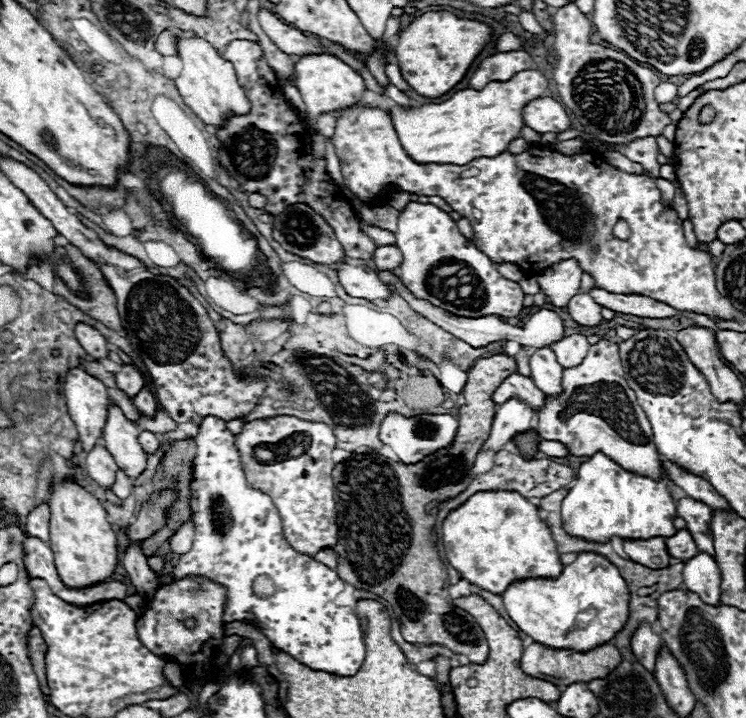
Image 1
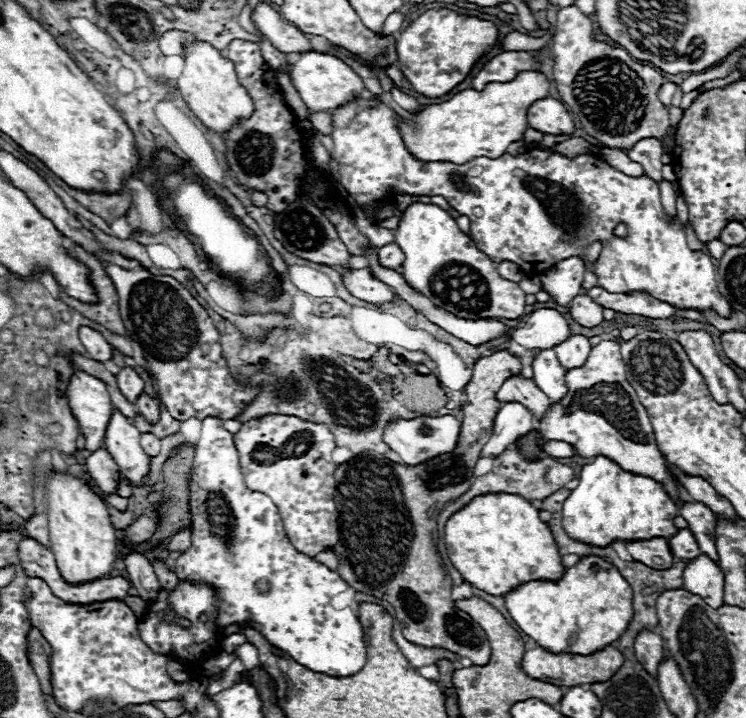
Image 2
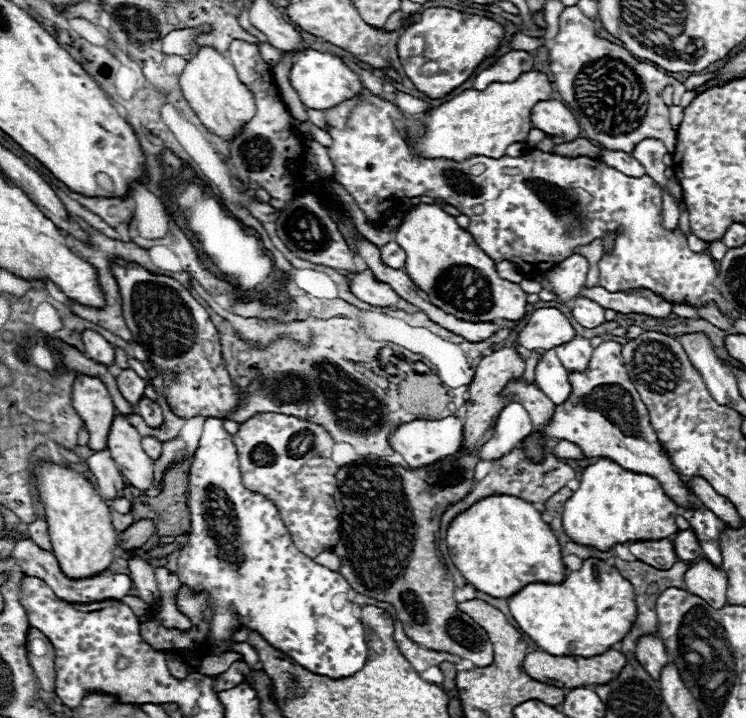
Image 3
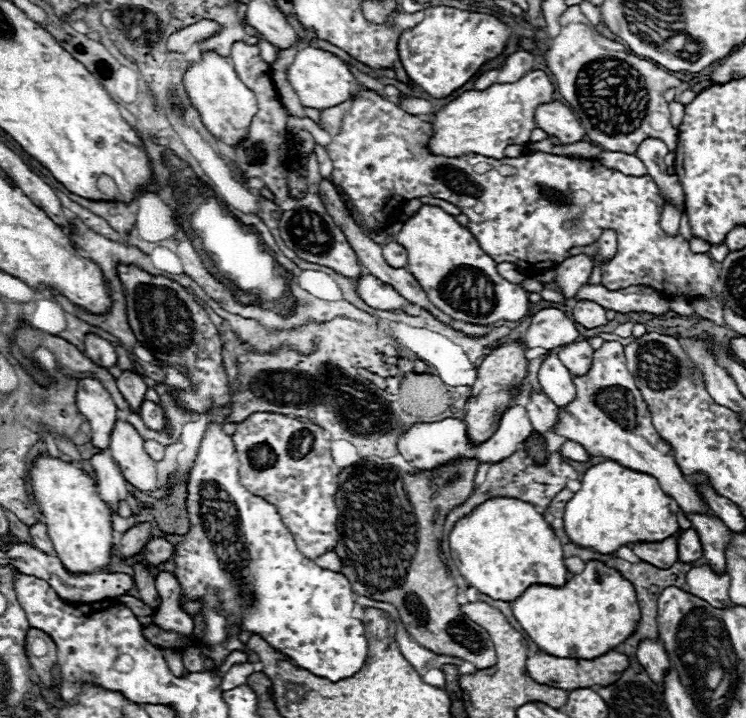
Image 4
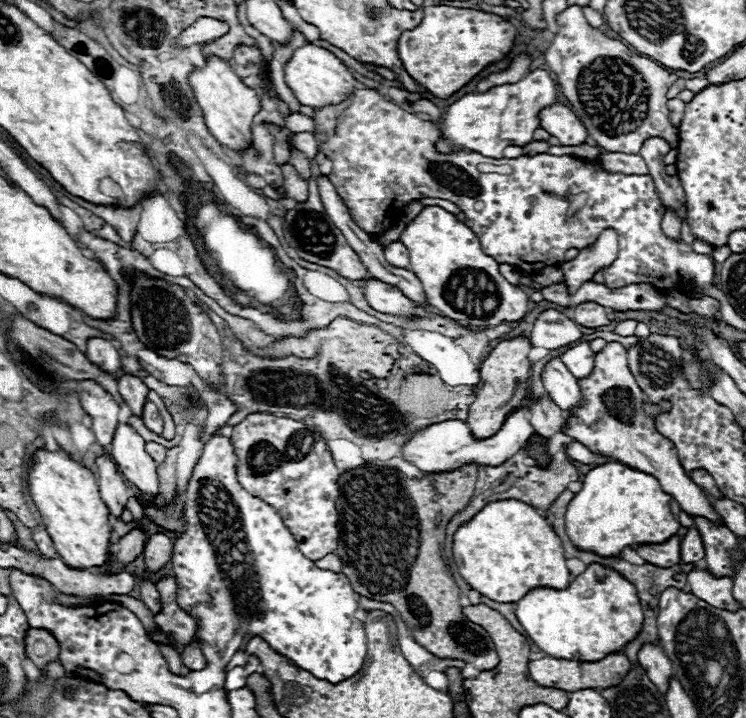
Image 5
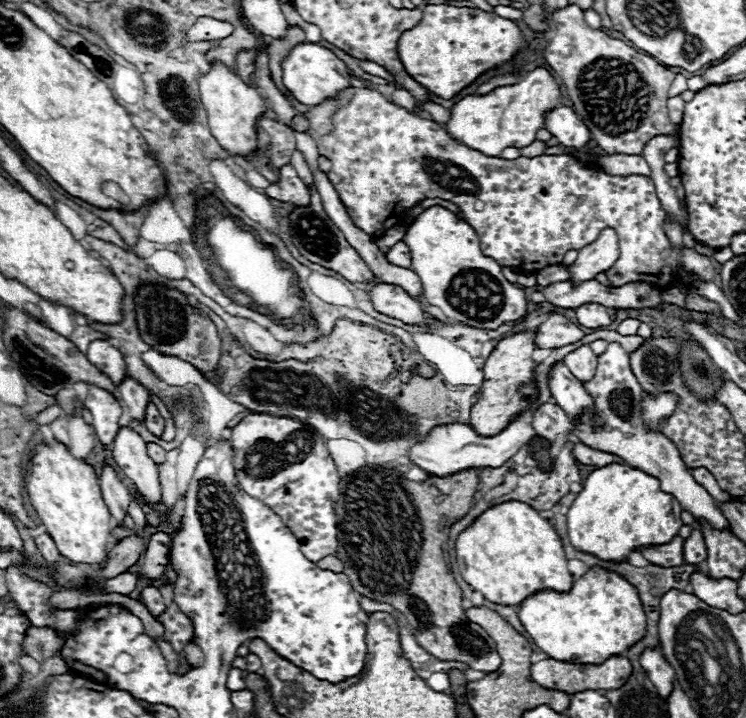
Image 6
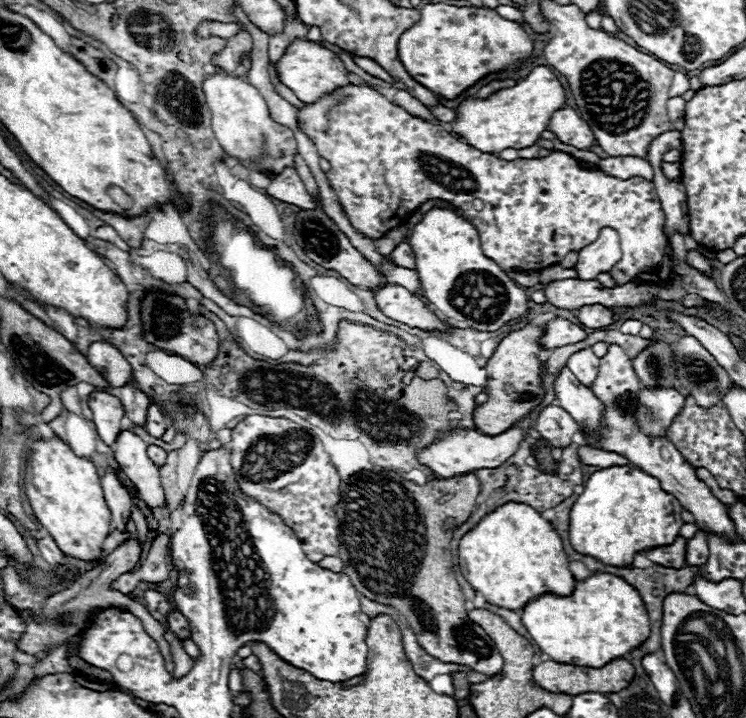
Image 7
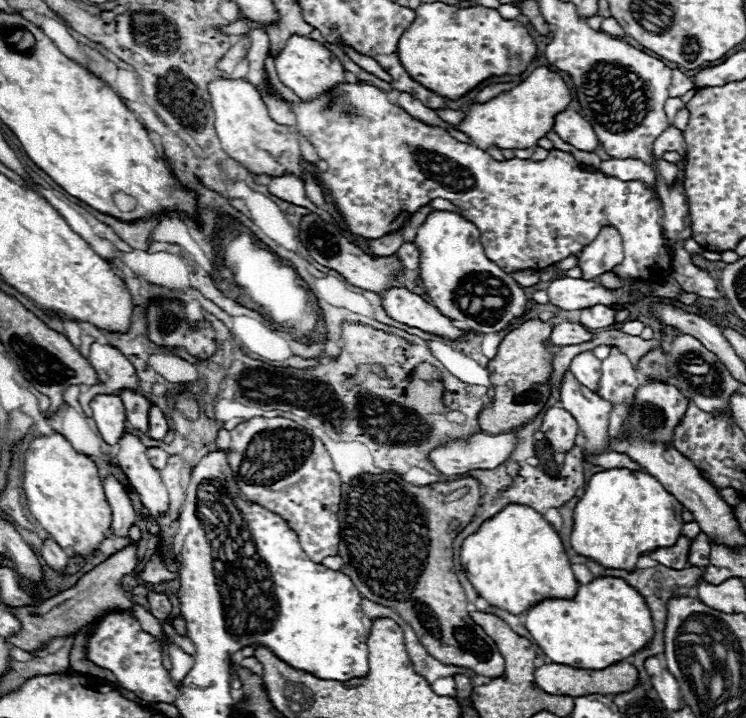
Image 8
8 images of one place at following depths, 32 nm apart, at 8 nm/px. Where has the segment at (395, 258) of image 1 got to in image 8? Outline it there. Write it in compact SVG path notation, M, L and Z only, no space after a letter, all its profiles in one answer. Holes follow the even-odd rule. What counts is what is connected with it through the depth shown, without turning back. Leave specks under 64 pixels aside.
M404 242L394 254L404 264L404 268L408 268L408 270L416 270L418 268L418 250L416 250L414 244Z

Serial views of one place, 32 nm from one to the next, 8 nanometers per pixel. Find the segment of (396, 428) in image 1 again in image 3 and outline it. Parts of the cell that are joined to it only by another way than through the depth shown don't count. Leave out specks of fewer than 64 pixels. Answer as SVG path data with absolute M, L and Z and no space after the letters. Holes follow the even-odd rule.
M446 416L440 420L404 422L394 430L394 434L388 436L388 442L394 448L394 452L398 452L408 462L408 466L412 466L412 468L428 466L444 456L458 452L458 448L462 446L462 420L456 416Z

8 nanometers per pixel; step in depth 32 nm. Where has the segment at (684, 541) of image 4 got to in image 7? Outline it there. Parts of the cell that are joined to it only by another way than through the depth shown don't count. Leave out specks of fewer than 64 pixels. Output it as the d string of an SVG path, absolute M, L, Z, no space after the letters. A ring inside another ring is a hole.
M698 530L688 542L686 542L686 562L692 562L692 566L706 564L708 560L708 544L702 530Z

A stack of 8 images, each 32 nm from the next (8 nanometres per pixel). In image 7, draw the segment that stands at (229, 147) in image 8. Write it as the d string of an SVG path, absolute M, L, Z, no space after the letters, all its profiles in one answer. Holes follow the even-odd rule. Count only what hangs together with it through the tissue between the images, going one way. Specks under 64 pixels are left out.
M218 68L216 74L202 82L202 92L212 114L212 132L232 158L252 162L258 168L266 168L276 174L280 174L286 166L294 166L294 154L298 152L294 132L268 116L268 106L252 84Z

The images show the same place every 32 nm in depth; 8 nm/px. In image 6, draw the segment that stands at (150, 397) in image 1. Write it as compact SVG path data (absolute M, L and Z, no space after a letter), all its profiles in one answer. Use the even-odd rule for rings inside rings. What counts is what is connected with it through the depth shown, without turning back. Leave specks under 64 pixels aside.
M152 402L146 406L144 426L146 426L146 428L152 432L152 434L156 434L156 436L160 436L160 434L162 434L162 430L164 430L164 418L160 416L158 408L156 408Z

